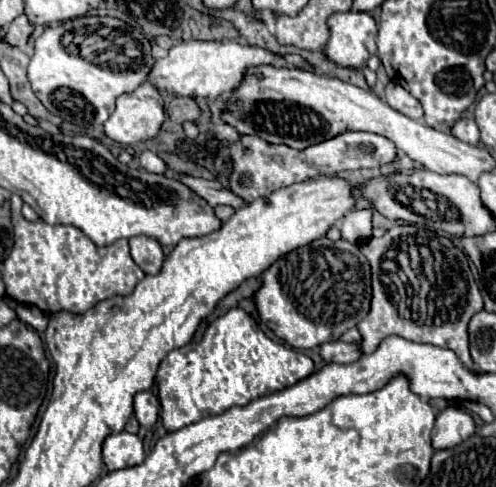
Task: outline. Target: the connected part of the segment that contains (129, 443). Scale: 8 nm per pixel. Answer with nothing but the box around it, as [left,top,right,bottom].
[103,430,145,470]

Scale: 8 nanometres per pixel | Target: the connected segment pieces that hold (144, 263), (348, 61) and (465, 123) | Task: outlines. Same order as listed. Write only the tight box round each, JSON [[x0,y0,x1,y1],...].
[[129,236,165,274],[325,12,377,68],[451,118,479,144]]

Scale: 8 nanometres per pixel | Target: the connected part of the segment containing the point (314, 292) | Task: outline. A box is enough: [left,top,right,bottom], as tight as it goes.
[253,236,371,350]

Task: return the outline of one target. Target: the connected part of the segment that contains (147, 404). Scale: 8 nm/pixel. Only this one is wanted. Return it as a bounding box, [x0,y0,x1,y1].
[133,390,159,426]

